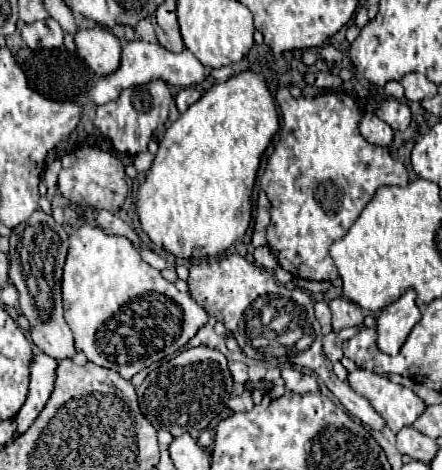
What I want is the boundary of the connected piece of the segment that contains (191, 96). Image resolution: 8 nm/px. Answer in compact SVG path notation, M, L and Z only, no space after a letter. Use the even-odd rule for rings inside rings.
M193 87L179 91L179 93L177 93L177 99L175 99L175 104L179 113L185 113L187 107L191 107L195 101L199 101L201 95L203 95L203 93L197 91L197 89L193 89Z

